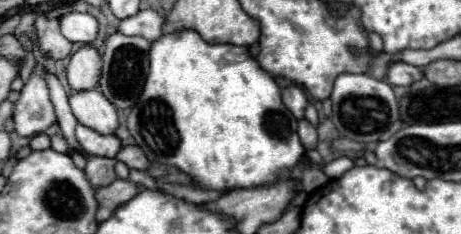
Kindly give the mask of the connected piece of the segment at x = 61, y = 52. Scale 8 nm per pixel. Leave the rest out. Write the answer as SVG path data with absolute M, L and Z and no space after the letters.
M37 16L35 18L35 28L37 28L37 42L39 50L45 58L53 60L63 60L71 54L73 44L61 34L59 18L53 16Z

